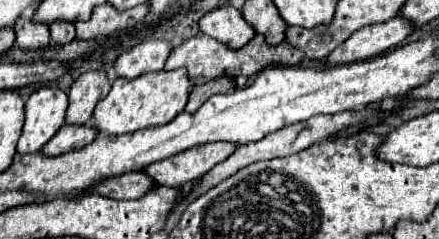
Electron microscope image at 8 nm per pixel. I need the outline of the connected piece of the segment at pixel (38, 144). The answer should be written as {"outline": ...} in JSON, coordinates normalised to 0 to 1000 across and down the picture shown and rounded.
{"outline":[[[130,360],[80,377],[57,435],[57,527],[39,603],[43,644],[93,628],[148,510],[157,410]]]}

